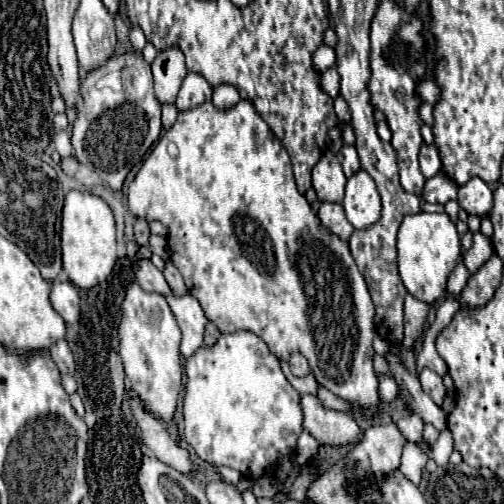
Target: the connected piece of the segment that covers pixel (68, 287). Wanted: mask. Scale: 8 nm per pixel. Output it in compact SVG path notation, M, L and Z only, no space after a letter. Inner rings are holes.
M55 280L51 284L51 296L49 302L53 310L67 322L73 324L79 320L79 294L77 288L71 282Z

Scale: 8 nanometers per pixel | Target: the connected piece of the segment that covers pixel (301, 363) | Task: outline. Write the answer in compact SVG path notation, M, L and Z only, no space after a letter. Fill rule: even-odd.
M293 352L293 354L291 354L289 364L291 364L291 372L293 372L293 376L307 376L307 374L311 372L307 358L305 358L303 354L299 354L299 352Z

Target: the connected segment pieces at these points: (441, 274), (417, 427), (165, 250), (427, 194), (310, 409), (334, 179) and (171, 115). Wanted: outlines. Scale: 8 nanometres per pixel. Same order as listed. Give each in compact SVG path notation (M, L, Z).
M445 212L437 214L411 214L405 216L399 236L397 236L397 252L399 252L399 276L415 298L433 304L441 296L445 296L445 282L451 270L461 260L461 240L455 228L455 222Z
M409 414L397 422L399 432L407 442L423 442L423 420L417 414Z
M151 235L149 238L149 248L153 254L159 255L164 261L170 258L170 250L166 237Z
M437 174L425 182L421 198L431 204L447 204L449 200L457 200L457 184L449 176Z
M301 396L303 406L303 428L321 444L321 446L345 446L359 444L363 430L351 414L337 410L327 410L317 396Z
M321 158L313 168L313 188L321 202L343 202L345 182L337 158Z
M163 104L163 128L169 130L175 124L177 118L177 108L173 104Z

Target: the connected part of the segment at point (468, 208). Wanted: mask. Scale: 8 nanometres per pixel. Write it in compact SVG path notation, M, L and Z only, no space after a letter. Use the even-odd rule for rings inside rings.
M471 178L467 184L459 186L459 206L467 214L487 216L493 206L491 188L481 178Z

